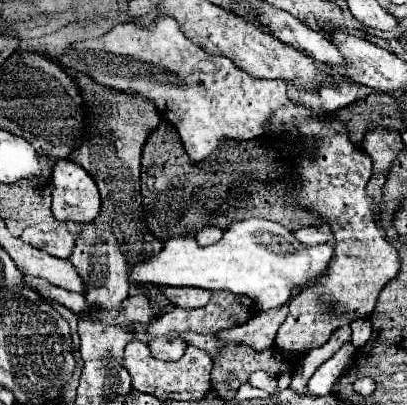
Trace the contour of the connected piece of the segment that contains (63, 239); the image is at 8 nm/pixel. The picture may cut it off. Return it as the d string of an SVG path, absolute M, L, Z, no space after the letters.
M59 224L59 228L51 232L41 232L37 228L23 228L21 240L51 256L59 256L61 260L69 260L75 246L75 236L69 232L65 224Z

